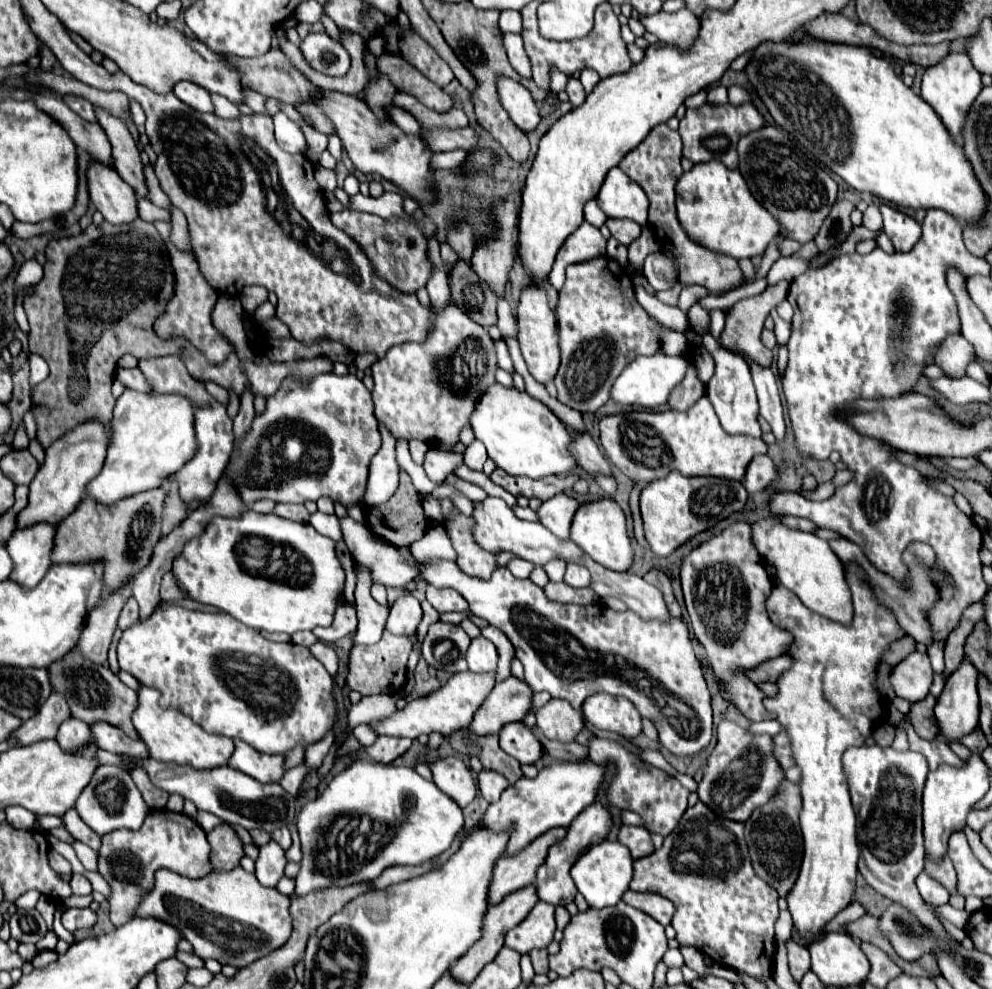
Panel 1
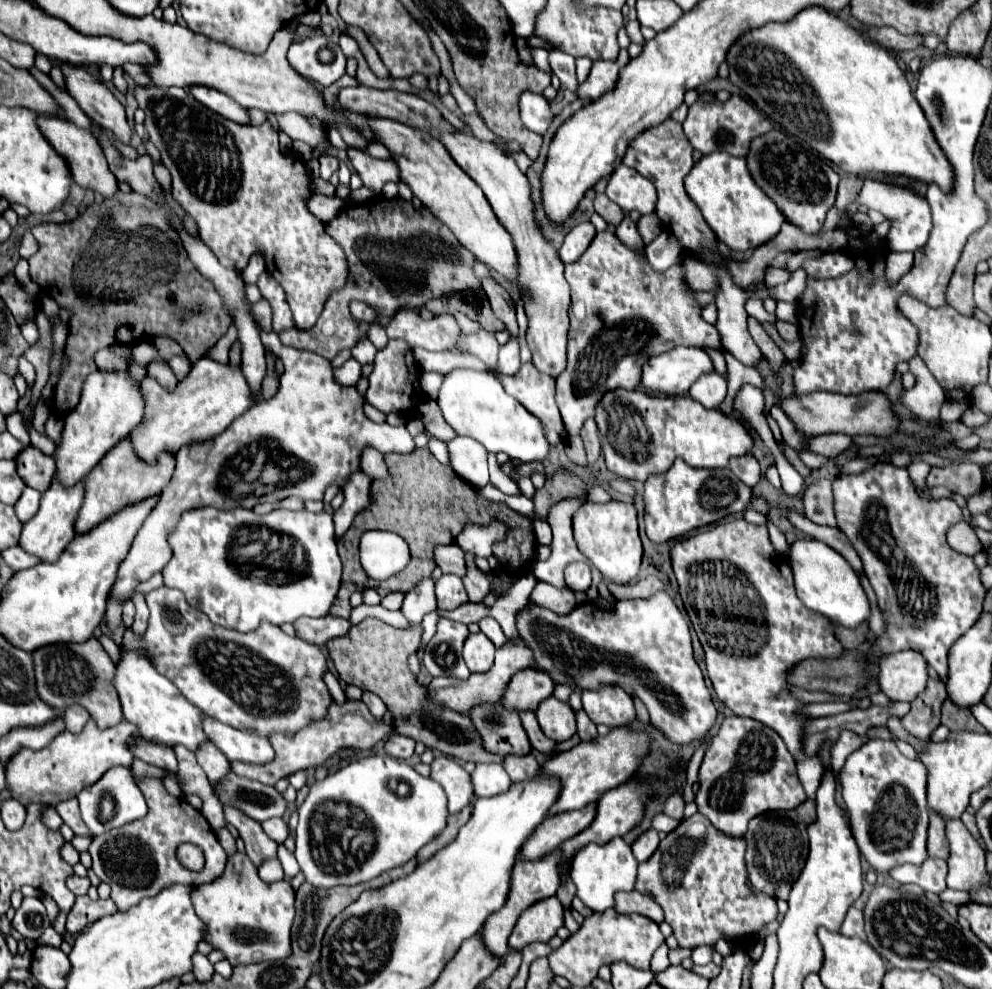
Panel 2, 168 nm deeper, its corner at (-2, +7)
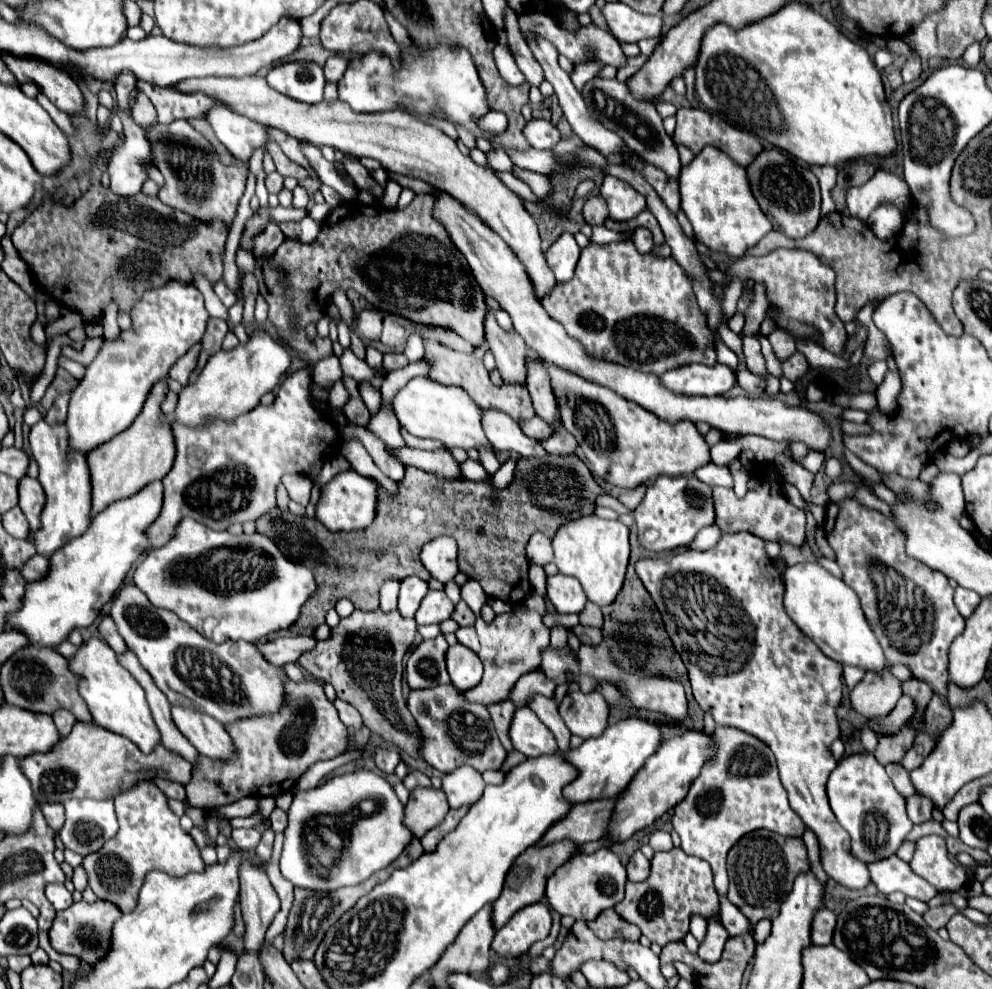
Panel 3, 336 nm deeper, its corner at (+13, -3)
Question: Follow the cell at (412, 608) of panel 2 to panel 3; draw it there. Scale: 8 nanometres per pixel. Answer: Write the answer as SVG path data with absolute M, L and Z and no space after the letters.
M408 576L400 582L400 596L398 596L398 612L404 618L414 618L422 598L428 592L428 582L418 576Z

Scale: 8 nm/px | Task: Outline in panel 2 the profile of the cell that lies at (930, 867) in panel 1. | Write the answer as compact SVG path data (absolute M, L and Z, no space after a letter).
M929 812L929 834L927 852L933 858L947 860L947 838L945 838L945 818L937 812Z

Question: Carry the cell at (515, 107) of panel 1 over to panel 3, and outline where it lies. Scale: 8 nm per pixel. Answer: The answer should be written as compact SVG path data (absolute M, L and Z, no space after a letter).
M532 118L524 126L524 138L530 142L532 148L548 150L548 148L552 148L560 140L560 132L548 120Z

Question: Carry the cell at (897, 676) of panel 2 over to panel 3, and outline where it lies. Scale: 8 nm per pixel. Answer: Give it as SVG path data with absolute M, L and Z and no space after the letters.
M884 668L884 672L866 672L858 686L850 692L852 706L864 718L888 714L900 696L900 680L890 672L890 668Z

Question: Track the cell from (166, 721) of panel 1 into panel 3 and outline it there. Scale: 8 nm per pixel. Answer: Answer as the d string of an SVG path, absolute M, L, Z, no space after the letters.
M90 638L86 644L82 644L78 654L70 660L70 670L82 676L78 682L78 692L86 700L98 726L132 740L144 754L152 752L160 744L160 730L152 720L142 686L126 668L118 664L114 650L104 640Z

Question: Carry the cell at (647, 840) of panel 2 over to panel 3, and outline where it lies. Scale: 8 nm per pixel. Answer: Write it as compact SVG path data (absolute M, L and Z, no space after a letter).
M636 850L636 852L632 854L626 870L628 870L628 880L630 880L630 882L642 882L642 880L646 880L648 874L650 874L650 860L648 860L640 850Z

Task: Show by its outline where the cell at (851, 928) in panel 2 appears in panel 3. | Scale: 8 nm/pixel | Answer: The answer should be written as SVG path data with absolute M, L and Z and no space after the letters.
M822 908L812 924L812 940L814 944L832 944L832 932L836 926L836 916L828 908Z

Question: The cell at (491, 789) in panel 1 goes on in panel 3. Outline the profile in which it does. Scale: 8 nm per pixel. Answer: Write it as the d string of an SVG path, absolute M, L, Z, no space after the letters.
M460 766L442 778L442 790L448 796L450 808L472 806L474 802L480 800L480 796L484 794L484 788L486 788L486 782L482 774L468 766Z

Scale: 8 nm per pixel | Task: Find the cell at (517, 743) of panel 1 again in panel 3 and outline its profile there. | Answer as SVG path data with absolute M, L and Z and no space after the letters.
M452 684L412 690L408 696L408 708L418 722L422 736L428 740L422 754L430 766L438 768L440 772L452 772L460 764L468 764L478 772L502 768L506 750L496 736L496 728L492 728L488 708L482 704L464 702Z

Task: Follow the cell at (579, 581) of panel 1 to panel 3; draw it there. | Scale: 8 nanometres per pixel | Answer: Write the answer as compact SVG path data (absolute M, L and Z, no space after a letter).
M564 574L548 576L548 598L552 600L552 604L560 614L580 612L586 604L586 594L580 582Z

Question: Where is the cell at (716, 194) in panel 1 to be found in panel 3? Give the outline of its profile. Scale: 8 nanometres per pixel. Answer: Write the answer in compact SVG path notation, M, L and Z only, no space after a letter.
M704 148L680 170L680 198L682 212L690 220L696 240L714 252L728 254L730 258L742 258L748 248L758 244L772 230L770 220L750 192L746 168L732 162L718 148Z

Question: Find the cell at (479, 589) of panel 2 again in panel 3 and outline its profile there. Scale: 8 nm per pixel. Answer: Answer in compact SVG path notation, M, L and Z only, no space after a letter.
M458 602L456 610L452 614L452 620L456 620L460 626L474 626L476 616L474 616L474 612L470 610L470 606L466 602Z

